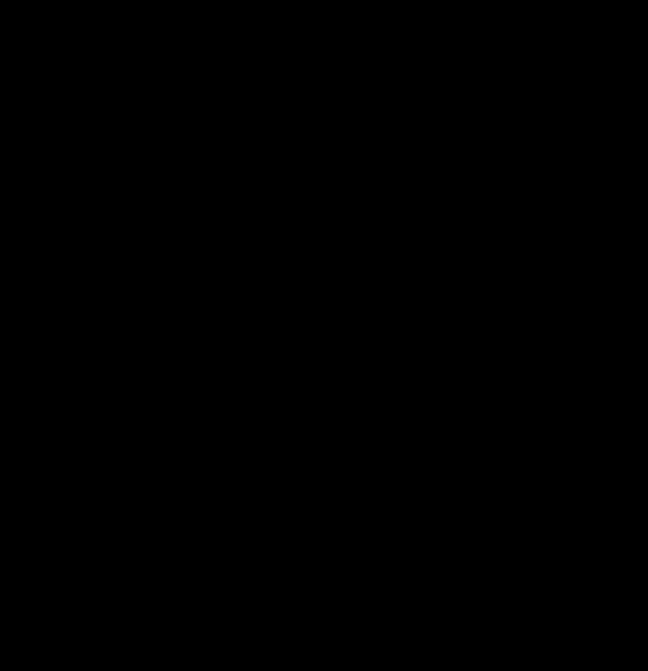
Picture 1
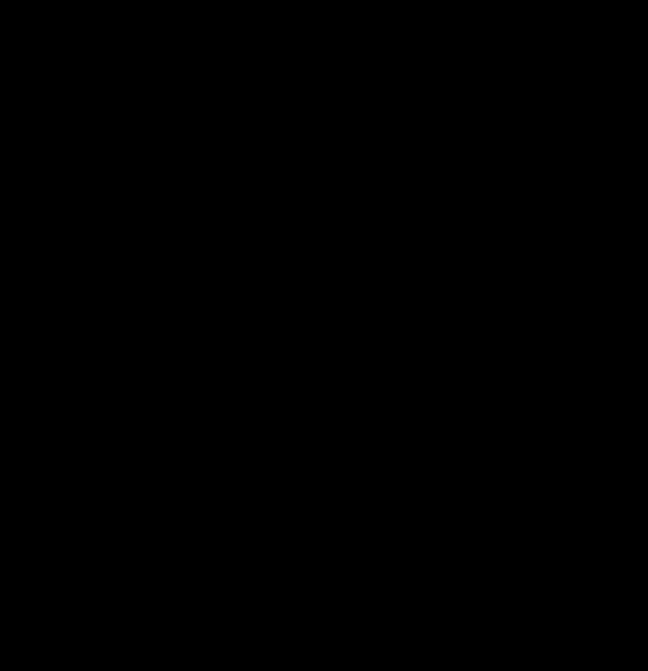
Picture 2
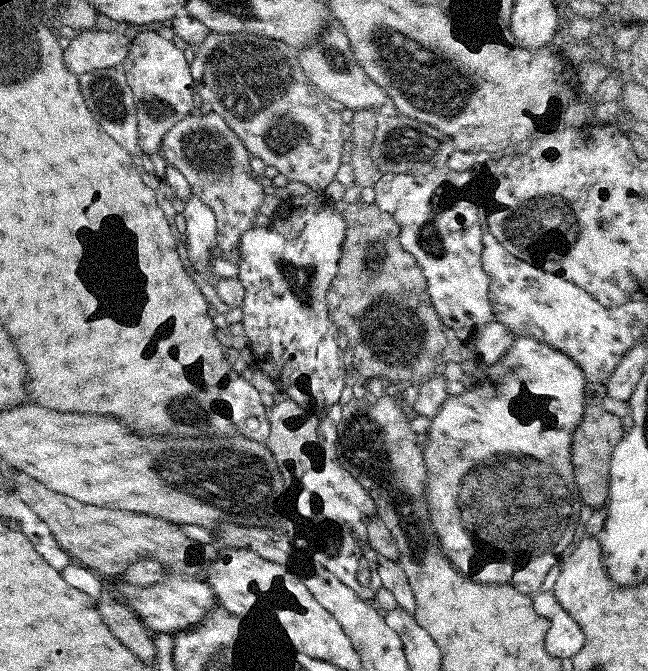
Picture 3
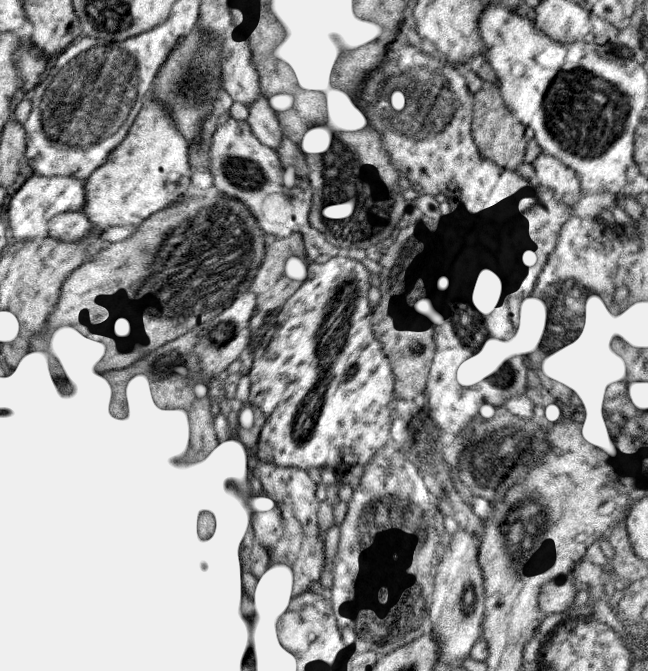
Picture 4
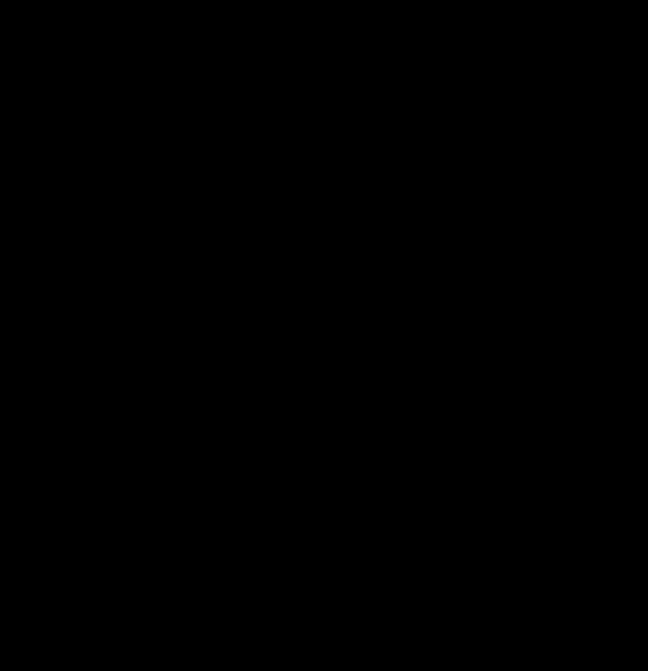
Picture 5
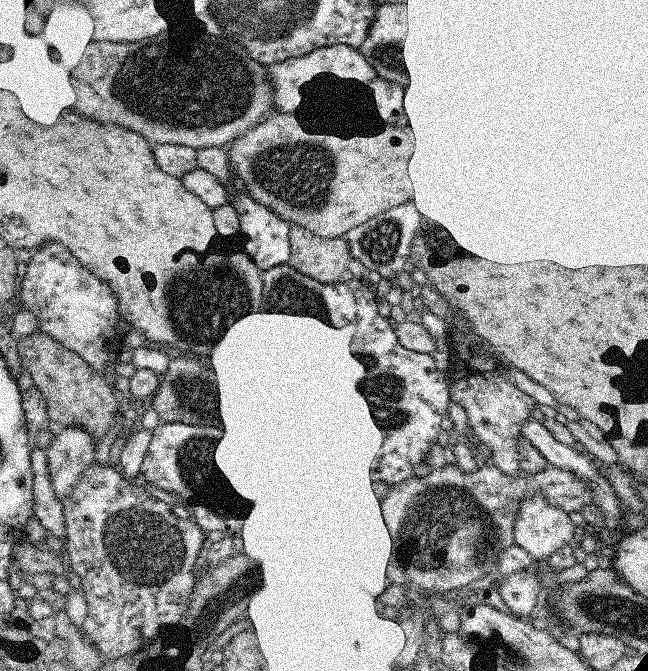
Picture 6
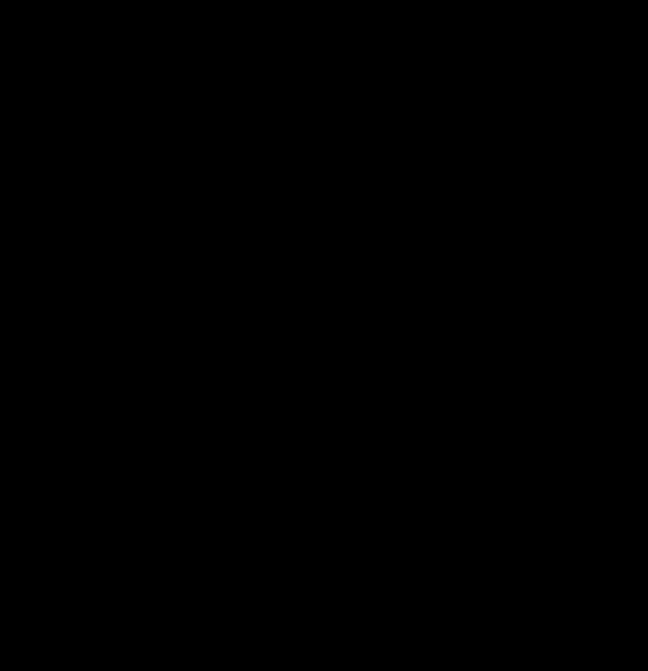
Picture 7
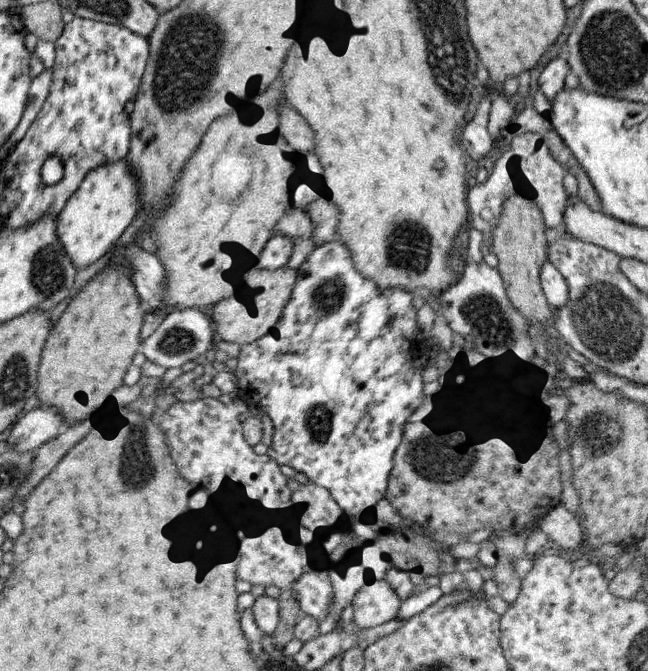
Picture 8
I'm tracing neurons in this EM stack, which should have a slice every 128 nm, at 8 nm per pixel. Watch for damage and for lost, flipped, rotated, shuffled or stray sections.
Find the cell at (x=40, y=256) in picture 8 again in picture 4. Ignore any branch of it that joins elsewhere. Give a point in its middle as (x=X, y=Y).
(x=41, y=196)

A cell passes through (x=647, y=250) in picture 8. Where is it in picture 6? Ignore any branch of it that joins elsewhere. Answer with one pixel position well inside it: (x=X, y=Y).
(x=72, y=451)

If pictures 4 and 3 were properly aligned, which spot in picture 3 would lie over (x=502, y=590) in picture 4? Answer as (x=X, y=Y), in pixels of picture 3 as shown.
(x=374, y=35)

